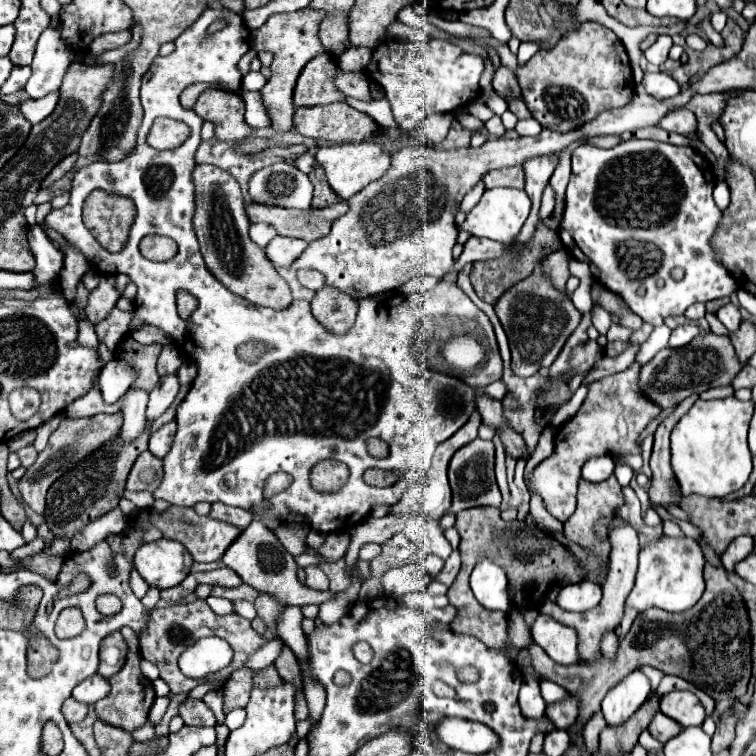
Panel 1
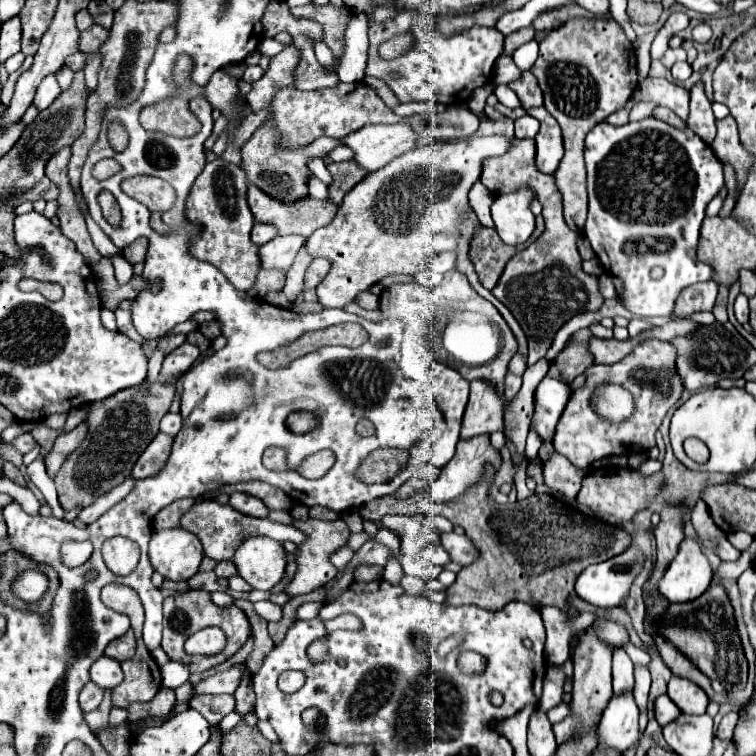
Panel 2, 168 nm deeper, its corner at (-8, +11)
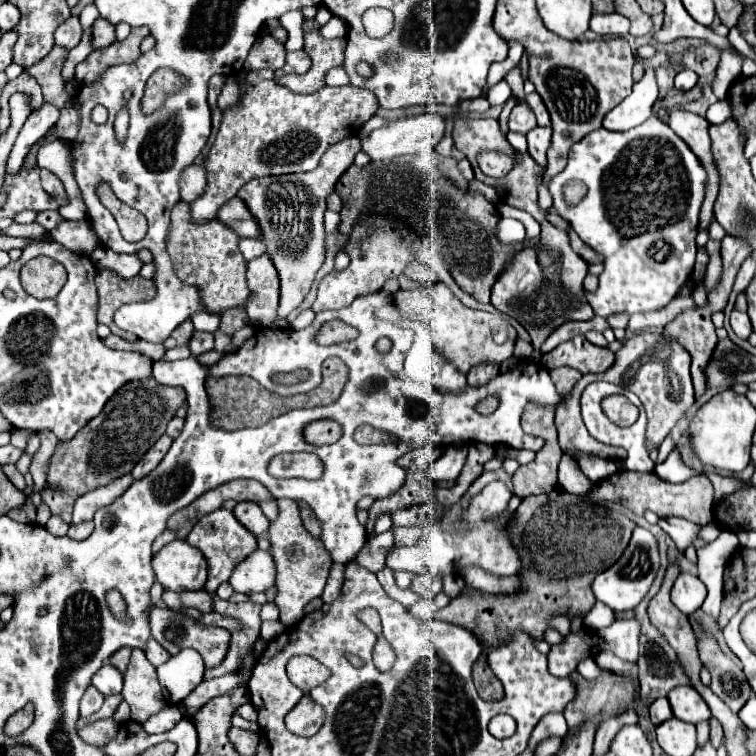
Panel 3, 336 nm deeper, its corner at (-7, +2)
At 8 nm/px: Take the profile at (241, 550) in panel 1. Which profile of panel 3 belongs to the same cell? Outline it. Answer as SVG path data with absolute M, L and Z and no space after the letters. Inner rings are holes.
M255 550L243 562L239 562L229 578L235 592L253 594L265 592L275 586L275 562L269 552Z

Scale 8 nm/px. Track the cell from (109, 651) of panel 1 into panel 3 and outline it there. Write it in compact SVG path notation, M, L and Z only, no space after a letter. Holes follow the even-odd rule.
M121 648L117 650L113 656L111 656L111 664L119 670L119 672L125 672L127 664L129 664L129 656L131 656L131 648Z

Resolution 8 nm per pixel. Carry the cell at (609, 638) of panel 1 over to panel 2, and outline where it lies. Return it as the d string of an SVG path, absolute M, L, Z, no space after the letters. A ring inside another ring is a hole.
M618 649L614 653L614 665L612 665L612 677L614 677L614 695L630 693L634 687L634 675L632 675L632 661L624 653L624 649Z

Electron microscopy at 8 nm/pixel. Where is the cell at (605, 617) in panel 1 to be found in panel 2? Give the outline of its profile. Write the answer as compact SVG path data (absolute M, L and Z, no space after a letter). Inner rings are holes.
M586 631L578 639L580 643L574 649L574 689L572 689L572 701L570 701L570 715L564 721L553 725L558 745L568 743L578 733L592 731L596 721L600 721L608 701L612 699L612 675L610 675L612 653L608 649L608 643L600 641L594 631Z

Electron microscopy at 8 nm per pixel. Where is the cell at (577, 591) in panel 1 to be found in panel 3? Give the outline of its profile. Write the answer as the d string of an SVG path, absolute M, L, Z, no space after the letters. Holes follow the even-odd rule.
M637 526L635 532L633 532L633 538L629 542L629 546L623 552L623 556L611 568L607 568L605 572L601 572L601 574L595 576L595 580L591 584L591 590L593 590L595 598L599 602L607 604L613 612L633 610L643 600L643 596L649 592L649 586L651 586L657 570L659 570L657 540L653 538L653 534L649 530Z

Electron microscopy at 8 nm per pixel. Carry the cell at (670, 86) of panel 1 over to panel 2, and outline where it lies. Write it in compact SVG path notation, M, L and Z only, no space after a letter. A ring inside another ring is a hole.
M682 61L682 63L674 63L674 67L672 67L672 75L674 75L676 81L686 81L686 79L692 75L692 67L690 67L686 61Z

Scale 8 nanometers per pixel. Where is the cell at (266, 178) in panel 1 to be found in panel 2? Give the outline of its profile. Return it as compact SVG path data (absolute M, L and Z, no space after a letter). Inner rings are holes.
M312 177L312 179L310 179L310 183L308 183L308 191L310 191L310 195L312 195L314 199L328 201L328 187L326 187L320 179Z

